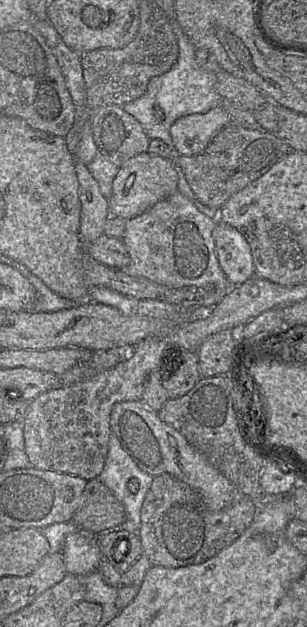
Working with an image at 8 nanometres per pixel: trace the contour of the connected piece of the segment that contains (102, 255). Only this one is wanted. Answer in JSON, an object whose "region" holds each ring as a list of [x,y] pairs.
{"region":[[[107,235],[98,237],[90,244],[86,249],[86,254],[95,261],[114,269],[122,269],[130,262],[130,257],[123,241]]]}

